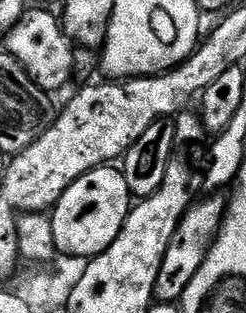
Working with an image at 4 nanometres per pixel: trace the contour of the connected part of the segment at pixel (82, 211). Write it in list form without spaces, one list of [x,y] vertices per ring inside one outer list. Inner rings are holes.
[[[111,165],[94,168],[82,175],[61,195],[52,209],[53,234],[58,252],[65,256],[91,259],[116,240],[132,207],[126,175]]]

